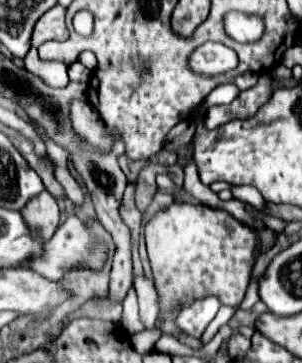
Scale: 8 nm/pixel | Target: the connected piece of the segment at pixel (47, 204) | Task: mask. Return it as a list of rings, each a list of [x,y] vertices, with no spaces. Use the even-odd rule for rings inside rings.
[[[47,190],[33,196],[27,202],[27,206],[21,210],[21,214],[25,222],[47,240],[55,234],[59,226],[59,206],[57,206],[57,200]]]

